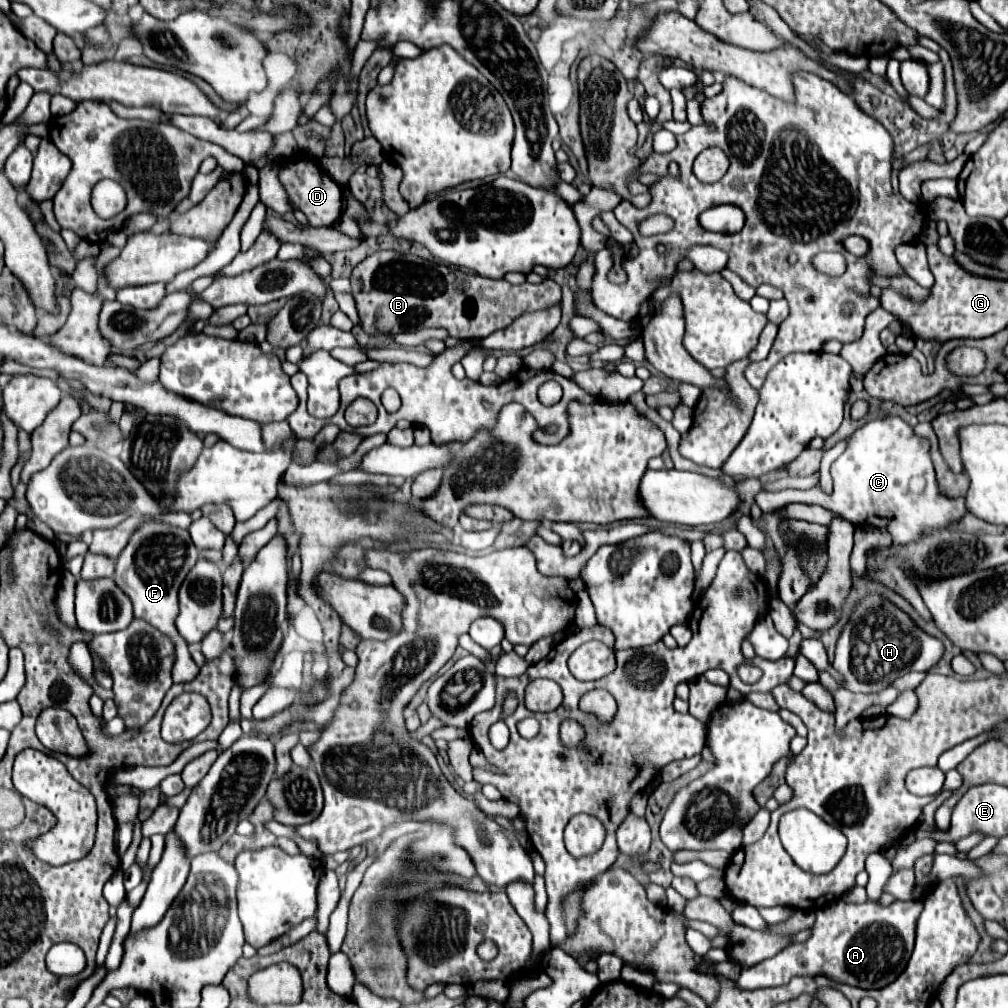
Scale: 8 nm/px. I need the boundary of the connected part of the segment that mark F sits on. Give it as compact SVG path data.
M145 520L129 538L127 546L119 554L115 562L115 584L131 598L135 618L141 618L155 628L159 628L163 634L171 636L175 640L175 668L173 668L173 682L191 682L199 674L199 666L193 662L185 640L175 632L175 612L179 612L177 606L177 590L181 582L185 580L187 572L197 562L197 548L191 542L191 536L187 530L171 526L167 522L159 520Z

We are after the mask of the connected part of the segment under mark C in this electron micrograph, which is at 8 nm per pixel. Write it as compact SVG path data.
M899 416L877 418L857 428L847 450L833 462L831 476L835 490L830 495L824 494L818 487L809 490L761 490L755 500L763 514L777 514L791 502L829 506L855 526L865 522L879 530L887 530L893 544L919 542L927 536L927 532L947 530L951 524L959 524L967 514L965 496L951 498L939 488L931 462L929 440L917 436Z

